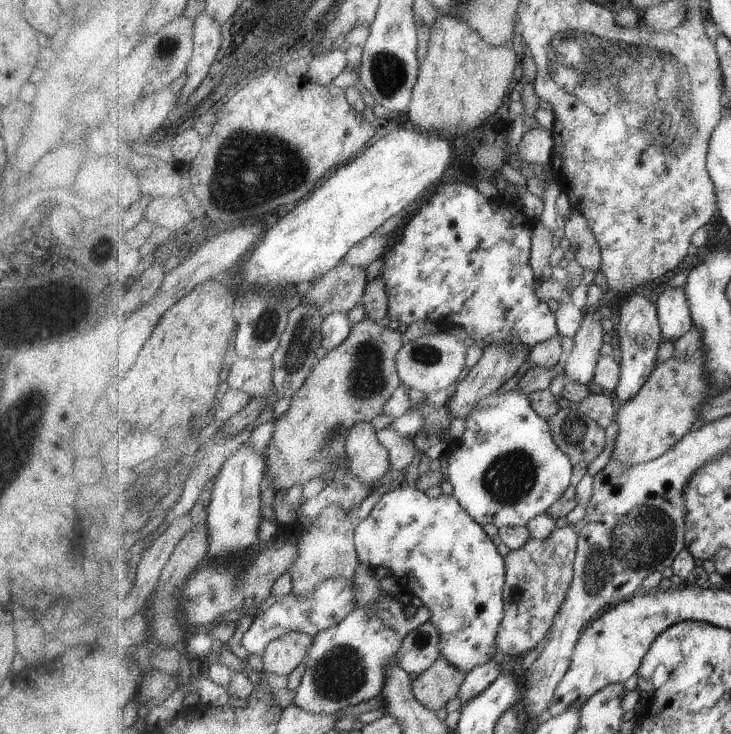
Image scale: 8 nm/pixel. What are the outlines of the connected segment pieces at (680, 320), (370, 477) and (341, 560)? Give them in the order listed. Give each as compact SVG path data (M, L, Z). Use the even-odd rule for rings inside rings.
M685 288L665 289L656 301L656 308L663 341L676 342L695 328Z
M360 421L355 424L346 437L346 454L349 456L352 472L365 484L375 489L378 481L386 476L386 473L392 468L389 452L385 446L378 440L376 429L368 421Z
M339 506L328 507L308 532L300 534L298 558L290 569L293 590L296 596L310 598L325 582L332 579L353 579L360 568L353 526L349 514Z

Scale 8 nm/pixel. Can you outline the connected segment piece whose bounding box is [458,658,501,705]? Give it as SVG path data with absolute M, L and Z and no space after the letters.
M489 660L486 664L477 666L467 673L459 692L462 705L470 703L481 692L484 692L501 675L501 666L495 660Z

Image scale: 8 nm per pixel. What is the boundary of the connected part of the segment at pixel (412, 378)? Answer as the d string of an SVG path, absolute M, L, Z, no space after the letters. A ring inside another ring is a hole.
M445 332L427 334L403 346L396 360L400 380L405 387L415 389L421 393L431 393L445 390L457 382L465 368L465 354L467 346L462 340Z

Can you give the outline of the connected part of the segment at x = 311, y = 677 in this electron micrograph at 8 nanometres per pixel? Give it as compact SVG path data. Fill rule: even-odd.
M381 594L371 607L357 606L338 626L329 628L314 638L314 644L303 663L307 666L307 671L296 691L294 705L313 713L336 714L379 696L386 688L388 671L398 665L398 653L406 637L419 626L429 623L431 616L430 610L425 606L421 606L412 616L407 616L405 606L389 594Z

